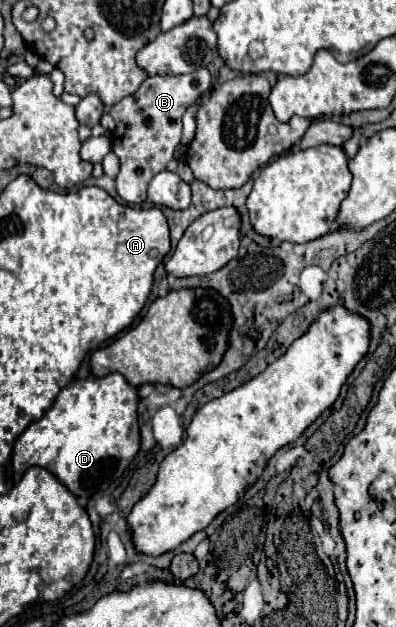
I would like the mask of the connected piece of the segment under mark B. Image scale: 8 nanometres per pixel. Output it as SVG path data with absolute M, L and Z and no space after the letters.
M199 68L191 74L179 76L149 76L135 94L125 96L109 110L109 114L117 122L117 128L111 138L113 152L121 160L121 170L115 178L117 194L127 204L141 204L147 200L147 186L153 174L167 168L167 164L173 160L175 148L181 142L181 116L211 86L213 78L207 68Z

